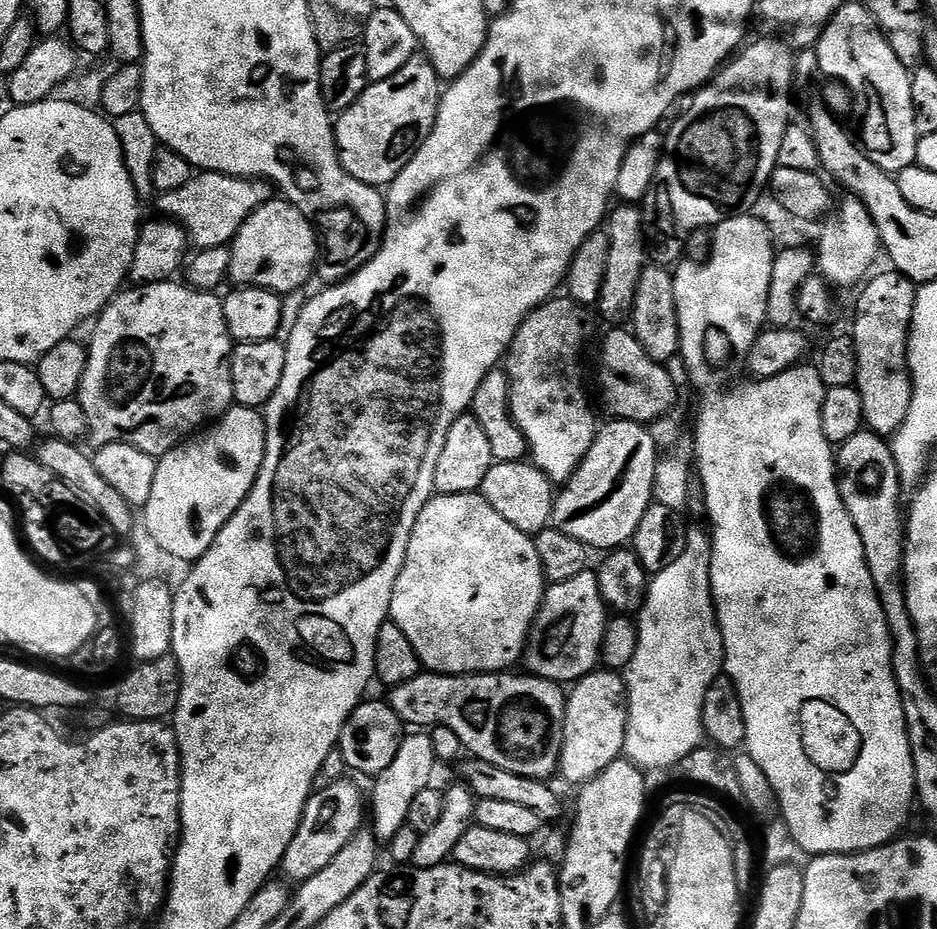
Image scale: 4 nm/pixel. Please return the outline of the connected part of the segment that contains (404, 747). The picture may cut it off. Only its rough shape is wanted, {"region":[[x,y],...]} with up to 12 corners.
{"region":[[405,735],[375,777],[370,828],[380,842],[407,825],[438,767],[431,735]]}

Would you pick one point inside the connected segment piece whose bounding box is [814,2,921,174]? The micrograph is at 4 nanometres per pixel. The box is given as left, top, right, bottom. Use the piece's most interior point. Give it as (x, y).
(853, 48)

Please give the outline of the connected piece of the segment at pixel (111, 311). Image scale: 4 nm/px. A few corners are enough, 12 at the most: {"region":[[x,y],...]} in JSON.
{"region":[[216,292],[112,297],[78,399],[154,457],[233,407]]}

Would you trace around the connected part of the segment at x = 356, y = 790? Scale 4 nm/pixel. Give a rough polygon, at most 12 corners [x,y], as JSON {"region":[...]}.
{"region":[[333,779],[306,802],[284,855],[314,878],[361,831],[366,796]]}

